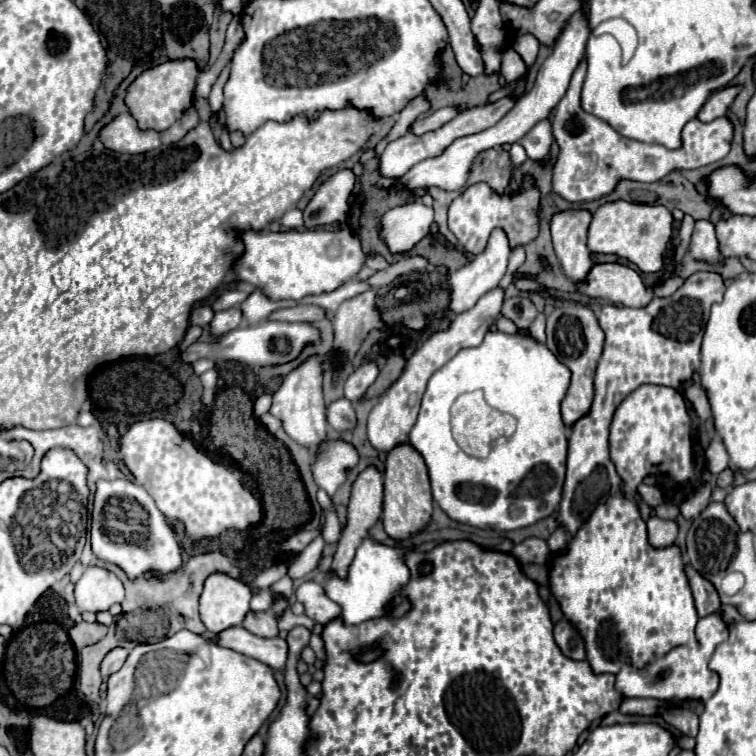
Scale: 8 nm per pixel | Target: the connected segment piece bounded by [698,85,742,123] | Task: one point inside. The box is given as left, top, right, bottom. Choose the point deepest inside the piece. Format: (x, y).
(717, 105)

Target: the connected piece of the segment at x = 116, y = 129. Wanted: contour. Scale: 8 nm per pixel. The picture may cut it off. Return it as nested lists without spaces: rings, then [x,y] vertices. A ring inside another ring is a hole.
[[[128,113],[108,121],[98,131],[98,139],[106,149],[118,153],[146,153],[160,147],[160,135],[156,131],[140,131]]]

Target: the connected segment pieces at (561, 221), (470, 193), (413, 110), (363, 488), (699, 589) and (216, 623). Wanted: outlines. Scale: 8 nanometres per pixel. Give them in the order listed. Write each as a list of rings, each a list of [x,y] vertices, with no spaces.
[[[568,209],[554,213],[550,223],[554,251],[570,281],[582,281],[592,267],[590,249],[586,245],[590,219],[592,213],[588,209]]]
[[[524,175],[518,191],[492,193],[492,187],[488,183],[474,183],[466,187],[450,205],[448,227],[456,235],[460,247],[470,255],[484,251],[484,245],[488,245],[488,237],[496,227],[508,233],[510,249],[516,249],[520,245],[526,247],[530,241],[538,237],[540,233],[538,213],[540,213],[540,189],[532,175]]]
[[[424,95],[412,99],[412,101],[398,113],[398,119],[396,119],[392,131],[386,135],[386,141],[394,141],[394,139],[406,135],[408,127],[410,127],[422,113],[426,113],[428,107],[430,107],[430,105],[428,105],[428,101],[424,99]]]
[[[368,465],[356,477],[356,481],[352,485],[352,495],[350,495],[350,503],[348,503],[348,521],[346,521],[346,527],[344,527],[342,537],[338,541],[330,569],[340,569],[340,573],[344,573],[344,569],[348,569],[348,565],[352,563],[352,557],[356,553],[356,545],[360,545],[360,541],[368,535],[368,531],[374,527],[374,523],[382,515],[382,497],[384,497],[384,477],[378,471],[378,467]]]
[[[686,565],[686,575],[694,593],[694,601],[696,601],[696,609],[700,617],[706,617],[708,613],[718,613],[720,611],[720,597],[718,591],[714,589],[714,585],[704,579],[700,573],[696,573],[690,565]]]
[[[210,573],[204,579],[200,595],[200,615],[210,633],[218,633],[226,627],[240,625],[244,615],[250,611],[250,587],[228,575]]]

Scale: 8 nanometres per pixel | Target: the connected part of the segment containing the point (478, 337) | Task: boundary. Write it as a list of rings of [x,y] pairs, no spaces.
[[[502,289],[488,291],[472,309],[468,309],[464,313],[458,313],[450,321],[448,329],[432,333],[426,341],[422,341],[410,353],[410,357],[406,359],[406,367],[404,367],[402,375],[378,399],[378,403],[372,407],[370,417],[368,417],[368,439],[378,451],[390,451],[392,447],[396,447],[398,443],[404,443],[408,439],[408,433],[416,423],[416,417],[418,417],[418,411],[420,411],[420,401],[422,401],[422,395],[424,395],[424,389],[426,389],[426,383],[428,383],[430,375],[436,369],[440,369],[446,361],[450,361],[460,349],[476,347],[476,345],[482,343],[484,335],[494,325],[498,313],[502,309],[502,301],[504,301],[504,291]]]

